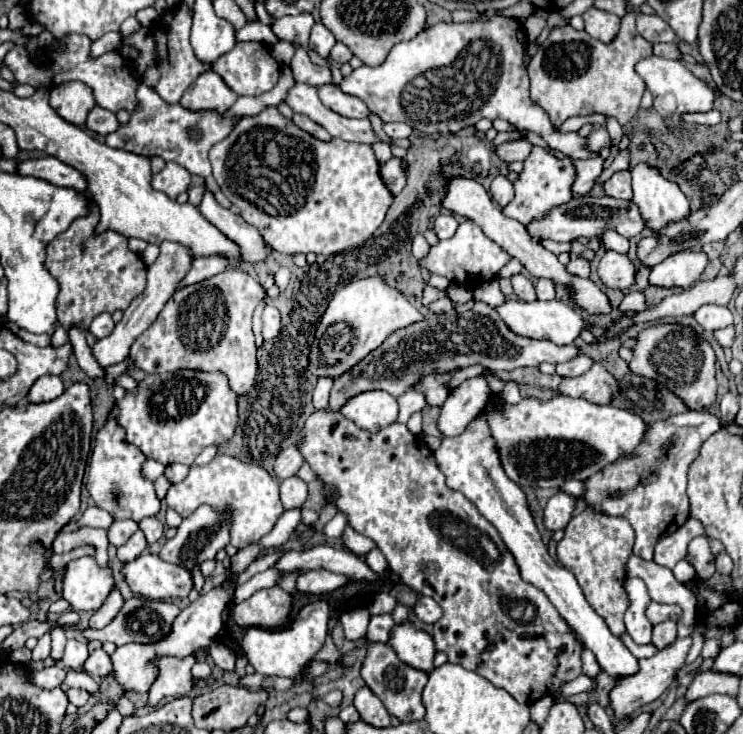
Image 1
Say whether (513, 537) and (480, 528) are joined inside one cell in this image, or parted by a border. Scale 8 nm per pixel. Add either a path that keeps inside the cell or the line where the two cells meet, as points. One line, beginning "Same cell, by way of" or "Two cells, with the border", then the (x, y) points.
Two cells, with the border (461, 494), (464, 494), (465, 498), (468, 498), (475, 504), (481, 516), (484, 516), (497, 528), (505, 546), (516, 558), (521, 576)

